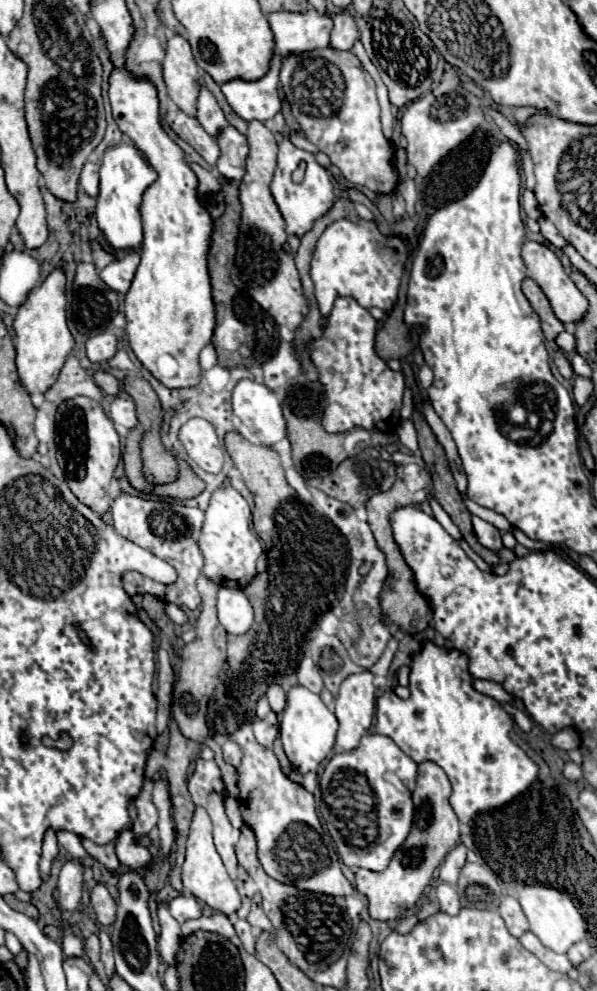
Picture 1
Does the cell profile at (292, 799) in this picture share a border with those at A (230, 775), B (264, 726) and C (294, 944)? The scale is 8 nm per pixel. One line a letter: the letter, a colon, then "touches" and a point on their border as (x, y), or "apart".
A: touches (237, 783)
B: touches (257, 740)
C: touches (277, 879)

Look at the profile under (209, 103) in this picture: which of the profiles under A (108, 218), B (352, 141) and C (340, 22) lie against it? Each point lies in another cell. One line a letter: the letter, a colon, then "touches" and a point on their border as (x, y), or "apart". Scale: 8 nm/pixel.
A: apart
B: apart
C: apart

